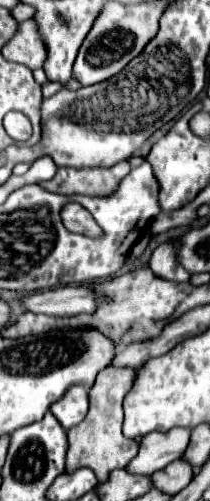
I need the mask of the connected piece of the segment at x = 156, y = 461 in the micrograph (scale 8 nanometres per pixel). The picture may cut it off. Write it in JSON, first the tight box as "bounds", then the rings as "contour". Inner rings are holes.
{"bounds":[127,427,191,475],"contour":[[[175,427],[167,433],[149,433],[141,439],[141,449],[137,457],[129,463],[127,471],[137,475],[153,475],[161,471],[171,461],[181,459],[185,449],[189,447],[191,429],[189,427]]]}

